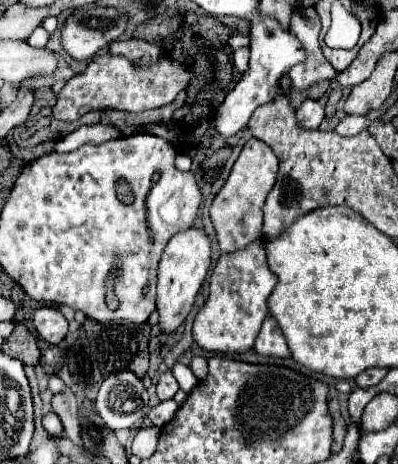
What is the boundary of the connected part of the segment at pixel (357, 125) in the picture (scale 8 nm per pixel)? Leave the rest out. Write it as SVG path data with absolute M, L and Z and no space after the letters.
M345 116L335 128L335 132L341 136L357 136L361 130L367 130L367 126L371 124L373 120L369 116Z

